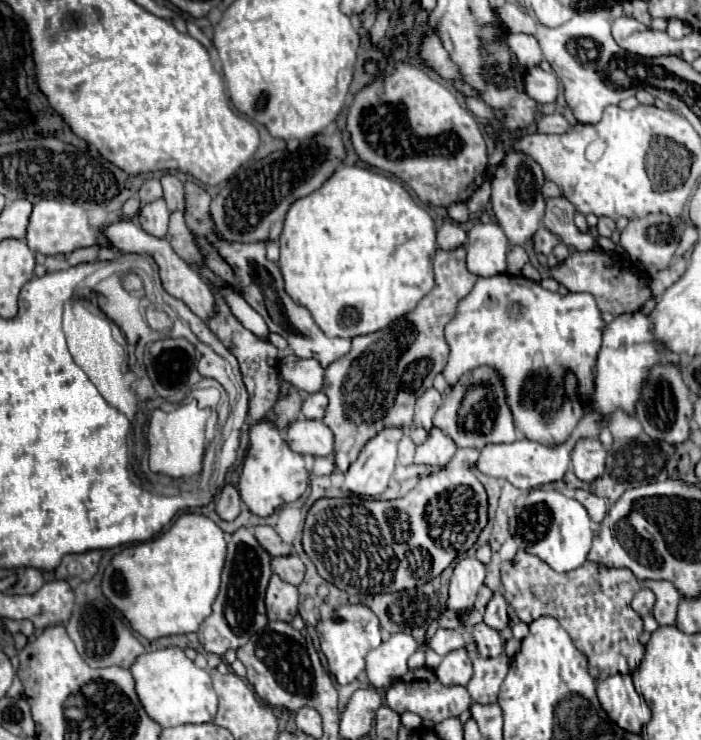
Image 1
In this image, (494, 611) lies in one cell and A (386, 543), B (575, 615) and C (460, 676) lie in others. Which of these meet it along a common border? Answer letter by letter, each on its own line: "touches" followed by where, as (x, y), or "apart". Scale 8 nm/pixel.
A: apart
B: touches (506, 600)
C: apart

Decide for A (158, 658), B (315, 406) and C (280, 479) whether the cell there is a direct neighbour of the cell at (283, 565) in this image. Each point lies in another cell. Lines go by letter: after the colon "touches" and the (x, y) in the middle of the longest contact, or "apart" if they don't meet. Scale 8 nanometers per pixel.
A: apart
B: apart
C: apart

